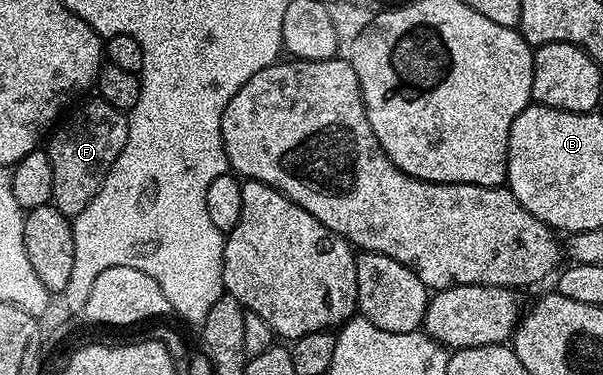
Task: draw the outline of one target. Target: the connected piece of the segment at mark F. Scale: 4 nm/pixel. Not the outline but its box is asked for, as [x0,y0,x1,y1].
[45,97,128,217]

